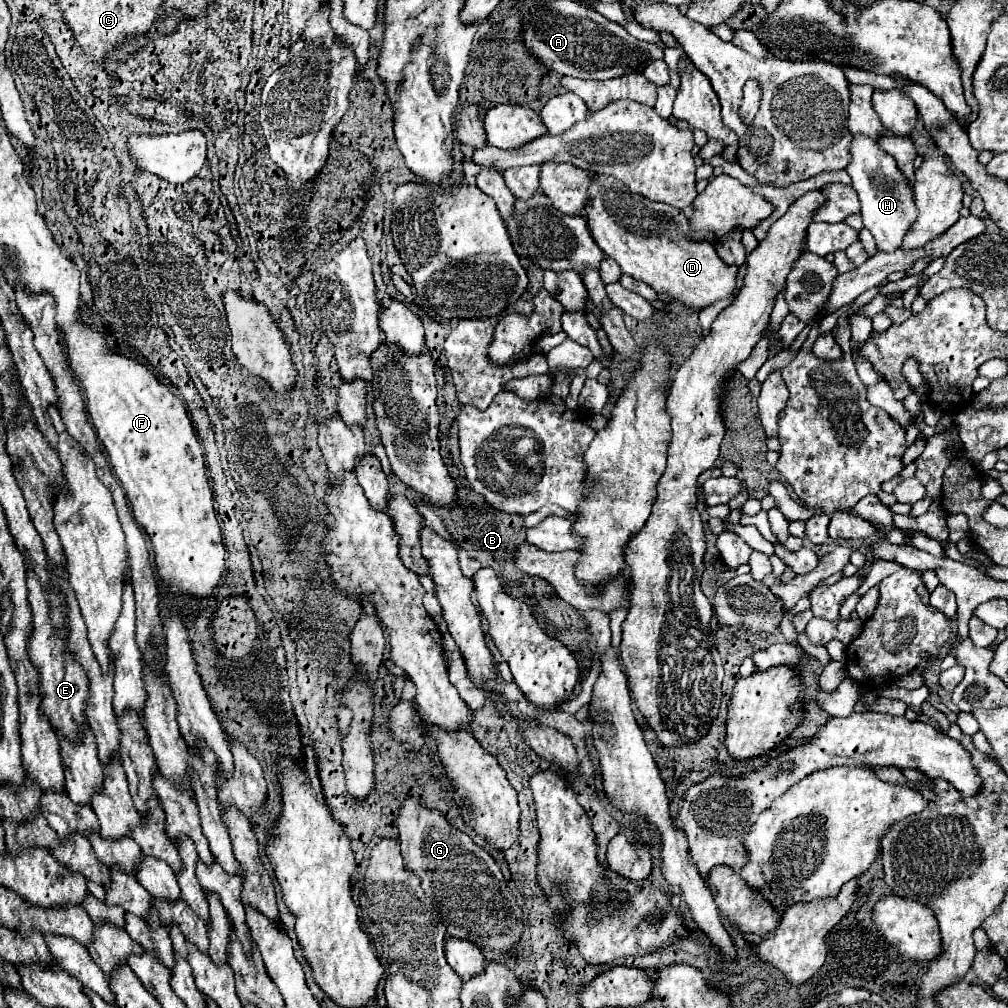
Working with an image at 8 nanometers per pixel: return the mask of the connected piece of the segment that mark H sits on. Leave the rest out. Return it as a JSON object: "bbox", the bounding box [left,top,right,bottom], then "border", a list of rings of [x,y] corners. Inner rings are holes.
{"bbox":[846,136,916,252],"border":[[[856,136],[852,140],[852,162],[846,166],[846,172],[852,178],[852,186],[860,196],[862,202],[862,220],[864,226],[870,230],[880,230],[874,232],[876,238],[876,246],[884,252],[892,252],[900,248],[900,242],[904,238],[904,230],[908,230],[908,226],[912,224],[912,218],[916,218],[916,210],[914,210],[914,200],[912,200],[912,190],[910,186],[904,182],[904,176],[900,174],[896,160],[884,152],[876,142],[872,142],[872,138],[866,136]],[[890,226],[898,226],[896,230],[896,238],[892,242],[878,242],[884,236],[884,228]]]}

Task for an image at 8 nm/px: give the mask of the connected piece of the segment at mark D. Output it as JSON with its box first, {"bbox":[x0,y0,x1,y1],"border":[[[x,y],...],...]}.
{"bbox":[586,174,738,312],"border":[[[600,174],[592,176],[586,218],[596,244],[618,262],[622,274],[646,282],[656,292],[682,302],[686,308],[700,312],[718,300],[736,296],[738,266],[726,264],[716,254],[712,242],[692,242],[690,222],[680,208],[632,194],[616,178]]]}

